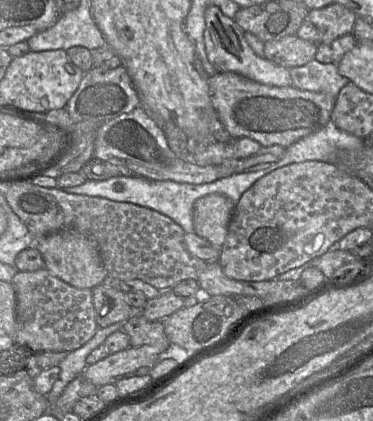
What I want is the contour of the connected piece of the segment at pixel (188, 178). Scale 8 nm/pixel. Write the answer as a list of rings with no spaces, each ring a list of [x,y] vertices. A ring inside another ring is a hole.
[[[142,104],[129,113],[101,123],[95,140],[94,157],[125,165],[134,175],[150,180],[203,184],[246,172],[257,164],[277,162],[284,156],[286,149],[281,145],[262,146],[256,153],[246,158],[231,159],[218,165],[199,166],[182,160],[170,149],[157,120]]]

